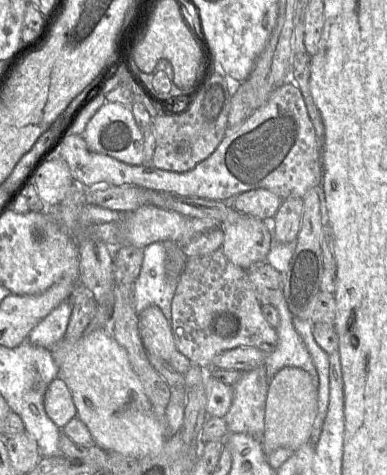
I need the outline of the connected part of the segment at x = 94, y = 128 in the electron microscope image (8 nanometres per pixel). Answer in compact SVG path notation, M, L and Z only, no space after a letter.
M106 102L90 119L82 136L92 152L111 156L129 165L144 164L144 135L129 106Z

